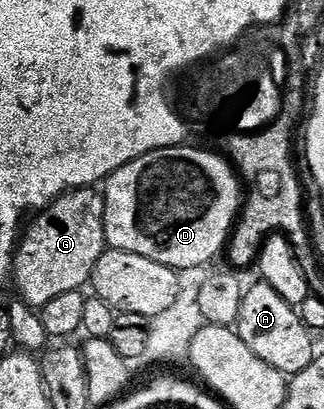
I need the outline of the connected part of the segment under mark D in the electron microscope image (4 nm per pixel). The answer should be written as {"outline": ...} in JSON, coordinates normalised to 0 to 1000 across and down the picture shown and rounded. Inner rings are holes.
{"outline":[[[590,355],[525,357],[441,377],[324,438],[312,465],[318,565],[340,609],[410,616],[448,626],[448,636],[485,636],[485,645],[509,645],[543,665],[602,660],[691,619],[744,523],[744,438],[685,374],[611,367]]]}

